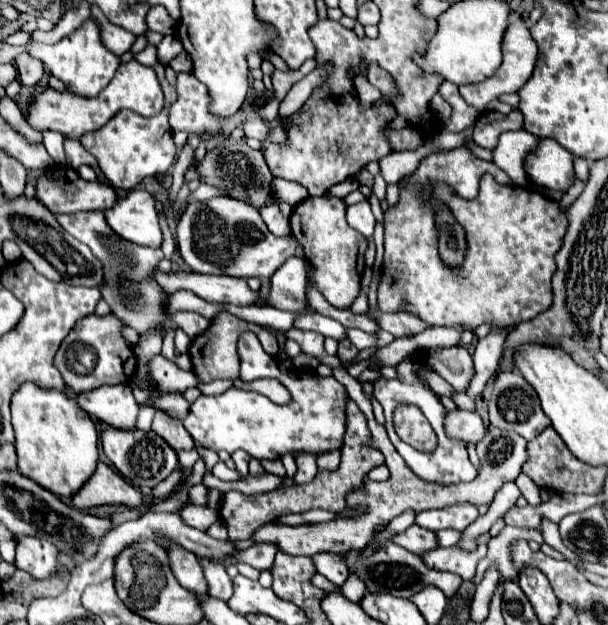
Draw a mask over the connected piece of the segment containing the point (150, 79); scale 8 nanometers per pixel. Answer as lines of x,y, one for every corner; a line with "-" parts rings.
133,59
129,63
121,63
113,81
93,99
77,97
69,91
65,93
65,91
43,89
39,95
35,95
35,101
29,109
27,121
37,131
51,129
51,131
59,131
59,133
63,133
71,139
79,139
83,133
97,131
99,127
103,127
121,109
135,111
143,117
153,117
163,109
163,103
165,103
165,95
163,95
163,89
161,89
161,83
159,83
159,77
157,77
155,69
143,67
141,63
137,63

